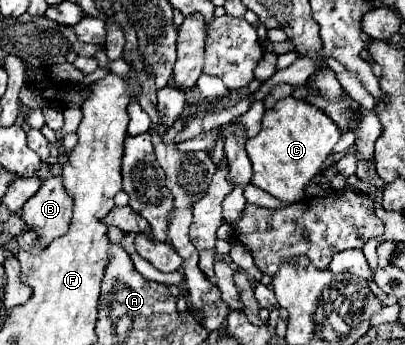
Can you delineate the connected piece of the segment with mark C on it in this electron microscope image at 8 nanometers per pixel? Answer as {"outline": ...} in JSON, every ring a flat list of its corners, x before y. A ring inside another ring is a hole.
{"outline":[[293,97,277,101,273,109,265,111,261,131,247,141,247,155,253,165,251,185,285,203,303,199,307,183,321,171,339,137,341,131,331,123,331,117,307,101,297,101]]}

